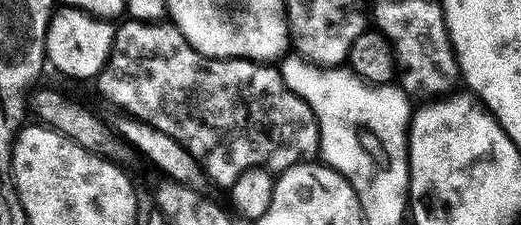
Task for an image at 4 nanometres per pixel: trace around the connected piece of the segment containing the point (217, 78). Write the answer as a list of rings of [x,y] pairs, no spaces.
[[[125,20],[120,25],[113,36],[113,50],[97,75],[95,85],[111,105],[118,106],[115,107],[118,111],[173,137],[200,163],[214,187],[232,187],[234,180],[252,166],[265,166],[273,162],[272,169],[280,172],[318,157],[321,130],[317,127],[317,117],[296,90],[287,85],[276,65],[247,58],[209,58],[206,54],[200,54],[185,39],[180,28],[169,20]]]

